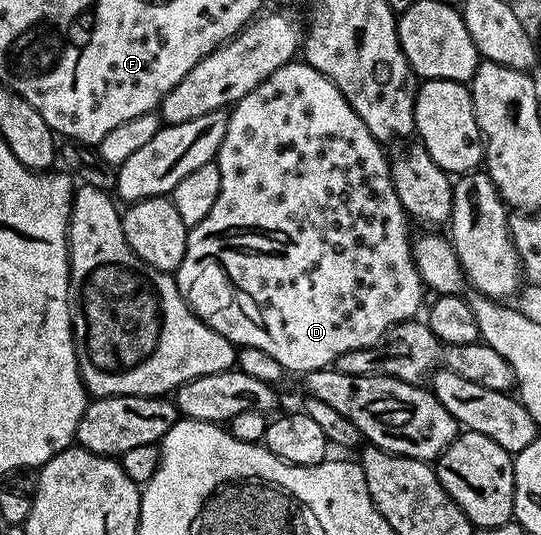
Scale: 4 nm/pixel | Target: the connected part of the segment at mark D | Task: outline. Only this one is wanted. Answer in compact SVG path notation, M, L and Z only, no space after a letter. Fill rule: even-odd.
M291 62L280 66L276 74L264 78L256 90L244 94L244 98L229 109L228 115L228 130L216 157L220 170L220 198L216 198L216 206L212 206L208 218L187 231L184 258L176 273L178 289L186 305L212 330L228 338L231 344L264 350L264 354L272 354L287 373L297 374L331 367L344 354L381 345L394 325L415 319L422 304L424 285L414 261L414 245L410 236L412 224L396 194L390 173L391 161L388 156L386 160L382 153L385 152L383 145L378 143L368 126L364 126L356 110L348 106L338 87L311 64Z

